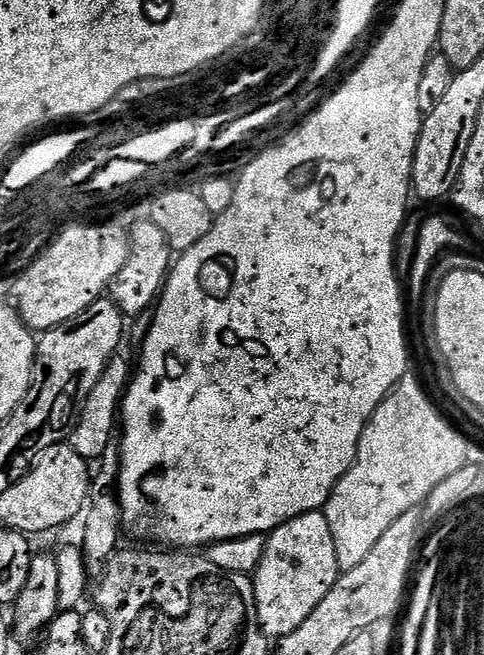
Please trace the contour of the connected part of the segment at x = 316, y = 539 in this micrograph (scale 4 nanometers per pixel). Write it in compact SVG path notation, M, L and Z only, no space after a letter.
M323 511L287 520L267 533L267 538L266 554L262 554L262 562L254 573L256 609L265 636L283 638L298 630L298 626L314 614L314 606L318 606L318 602L322 602L336 585L341 574L338 550L334 546L334 534L330 534L330 522L326 522Z

